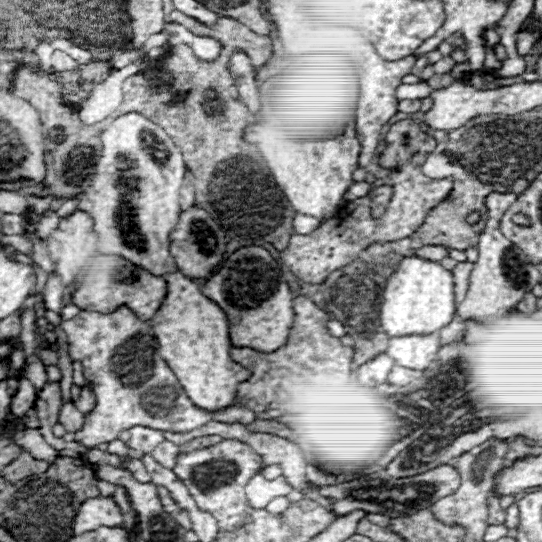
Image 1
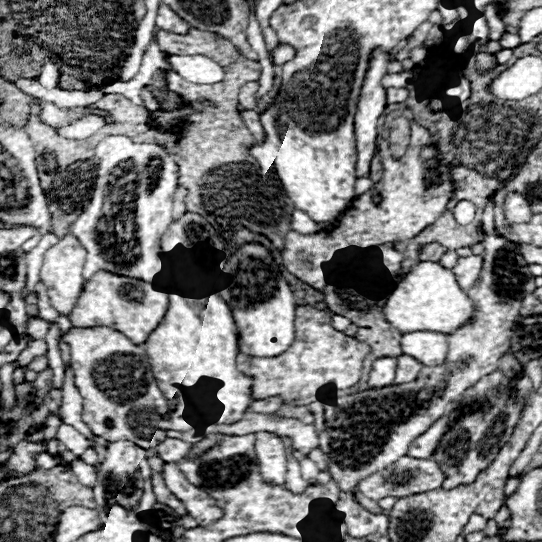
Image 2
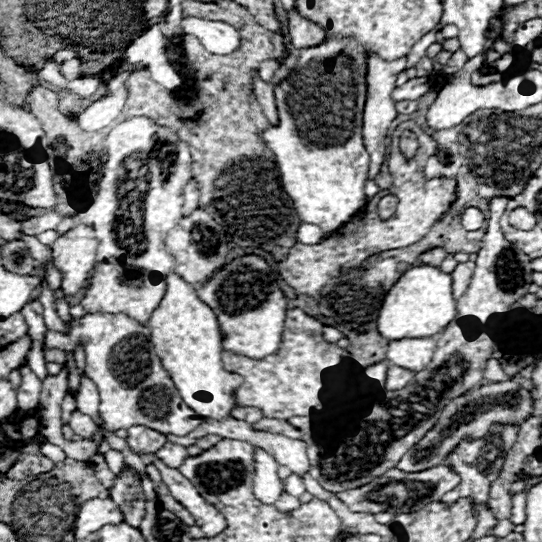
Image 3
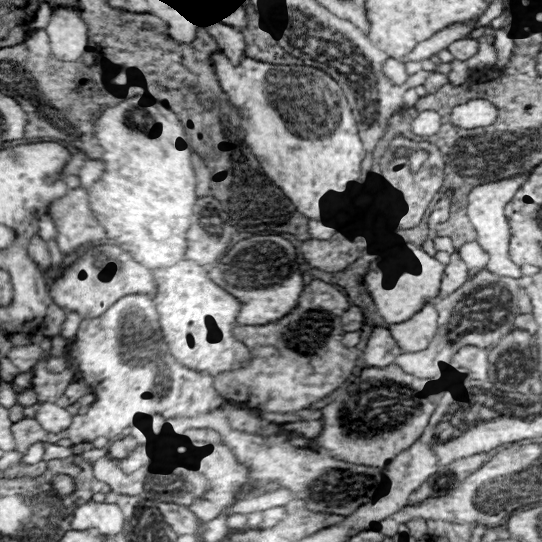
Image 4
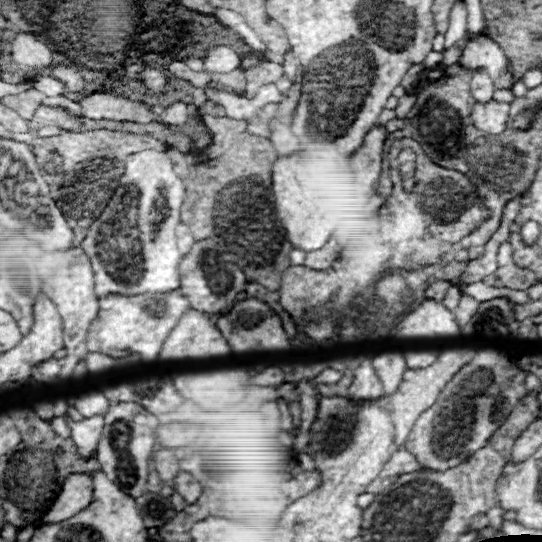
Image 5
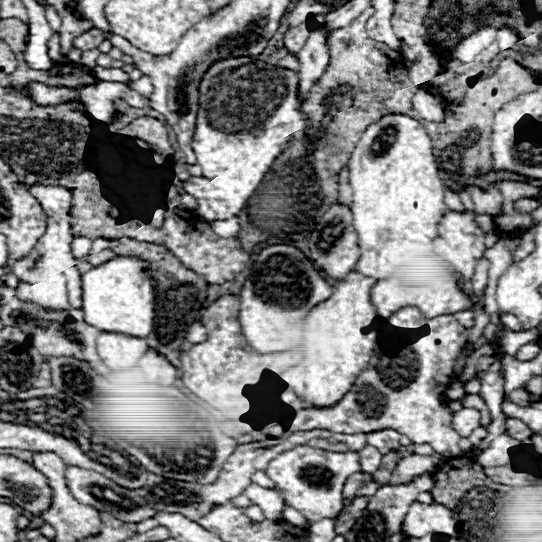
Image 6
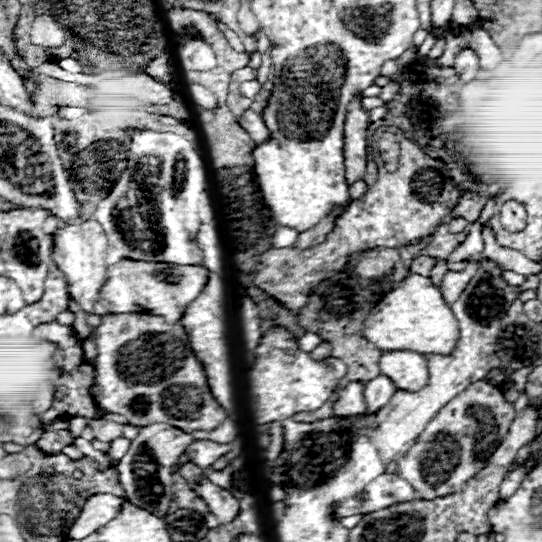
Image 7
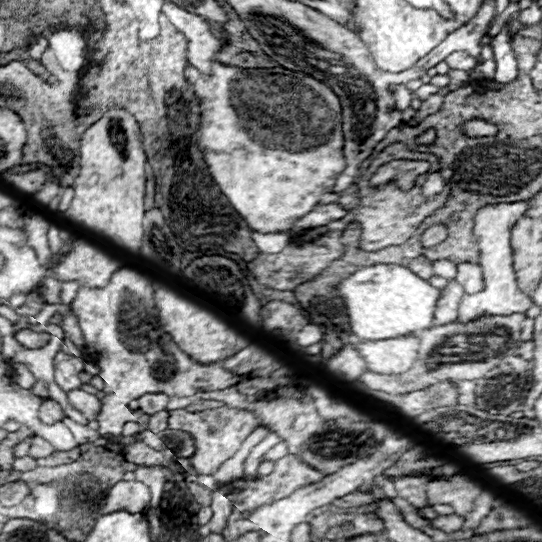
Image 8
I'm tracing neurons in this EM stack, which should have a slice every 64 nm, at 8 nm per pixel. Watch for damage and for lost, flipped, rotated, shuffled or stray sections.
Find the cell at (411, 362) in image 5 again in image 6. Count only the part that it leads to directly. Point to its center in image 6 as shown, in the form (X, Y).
(118, 352)

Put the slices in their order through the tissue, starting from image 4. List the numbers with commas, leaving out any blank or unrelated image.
4, 8, 6, 1, 3, 2, 7, 5

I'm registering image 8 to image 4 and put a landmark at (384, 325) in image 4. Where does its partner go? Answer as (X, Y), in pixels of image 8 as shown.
(351, 338)

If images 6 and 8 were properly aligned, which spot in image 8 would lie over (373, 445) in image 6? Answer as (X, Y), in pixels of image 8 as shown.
(160, 409)

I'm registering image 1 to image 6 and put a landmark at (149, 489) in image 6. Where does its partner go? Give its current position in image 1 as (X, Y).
(383, 484)

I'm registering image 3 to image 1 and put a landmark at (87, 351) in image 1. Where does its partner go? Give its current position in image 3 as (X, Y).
(89, 349)

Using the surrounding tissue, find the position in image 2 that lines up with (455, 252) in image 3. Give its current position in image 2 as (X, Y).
(453, 244)

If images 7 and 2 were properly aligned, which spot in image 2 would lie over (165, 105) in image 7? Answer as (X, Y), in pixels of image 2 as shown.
(138, 122)

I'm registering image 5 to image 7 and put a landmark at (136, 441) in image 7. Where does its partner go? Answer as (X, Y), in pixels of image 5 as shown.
(112, 417)

